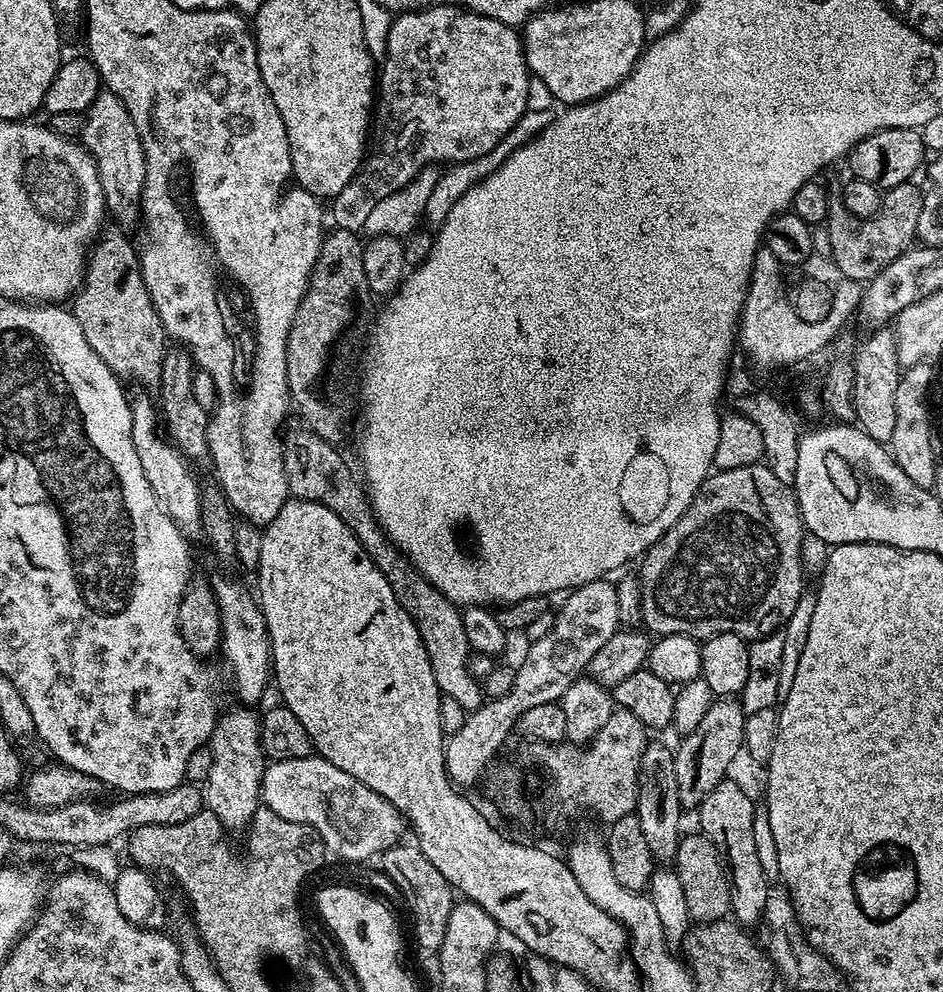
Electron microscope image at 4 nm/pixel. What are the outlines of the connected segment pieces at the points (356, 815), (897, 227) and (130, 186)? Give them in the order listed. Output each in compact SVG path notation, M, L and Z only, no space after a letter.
M319 754L271 761L264 769L260 798L263 807L274 810L278 818L308 824L320 835L325 849L344 860L371 861L382 850L393 848L406 832L404 815L386 798Z
M916 182L899 184L887 189L883 193L883 200L879 210L868 219L860 219L850 212L843 204L841 197L836 194L828 198L828 218L826 225L830 230L831 239L831 263L836 263L836 268L848 280L862 280L869 282L883 270L890 262L894 262L899 255L917 243L916 231L918 230L918 218L922 215L922 198L924 197L921 185Z
M102 90L94 98L91 108L83 117L79 143L92 156L98 170L98 182L102 182L105 209L117 225L125 230L137 227L141 219L140 198L144 195L146 158L142 150L142 138L138 138L138 126L126 110L126 106L114 93Z

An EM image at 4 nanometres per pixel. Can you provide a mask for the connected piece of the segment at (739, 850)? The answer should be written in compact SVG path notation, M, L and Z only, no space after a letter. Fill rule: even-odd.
M726 778L698 805L700 812L699 831L718 850L728 873L732 886L731 915L737 924L752 926L760 920L764 907L768 904L768 884L770 877L762 870L762 862L758 862L758 849L754 847L754 818L757 805L752 804L748 792L740 784L735 784L732 778Z

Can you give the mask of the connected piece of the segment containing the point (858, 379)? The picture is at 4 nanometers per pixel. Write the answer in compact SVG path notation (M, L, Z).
M880 326L870 331L860 344L853 366L853 404L857 414L856 424L866 435L879 444L887 445L894 434L895 397L898 395L898 382L902 365L896 353L896 333L891 327Z

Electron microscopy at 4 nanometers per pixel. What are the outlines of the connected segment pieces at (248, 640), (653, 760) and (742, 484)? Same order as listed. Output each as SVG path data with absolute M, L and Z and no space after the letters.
M220 580L214 584L216 593L216 605L220 607L220 634L222 637L222 653L224 660L232 667L232 680L236 683L236 692L241 696L243 703L248 706L255 705L255 700L264 696L264 691L270 688L272 675L272 648L268 645L268 631L264 616L259 610L258 600L252 596L236 580Z
M656 740L651 741L644 748L639 764L639 798L637 800L636 815L639 826L646 842L649 843L651 854L662 864L673 861L677 846L682 835L680 822L684 807L678 794L678 780L674 771L675 753L669 746L666 747Z
M766 463L751 464L725 472L713 471L702 482L698 494L694 494L694 498L688 509L682 514L682 518L678 518L678 522L674 522L674 526L670 526L670 530L666 530L664 537L653 548L648 549L639 561L638 579L641 590L643 627L649 633L656 632L657 637L682 634L683 636L692 636L701 642L718 634L738 634L744 640L751 642L762 639L763 636L768 636L772 632L781 631L788 623L790 614L794 614L794 606L798 606L798 598L806 591L806 584L804 584L806 569L801 563L801 548L805 535L804 519L800 516L800 507L796 501L795 491L784 485L781 479L771 472Z

